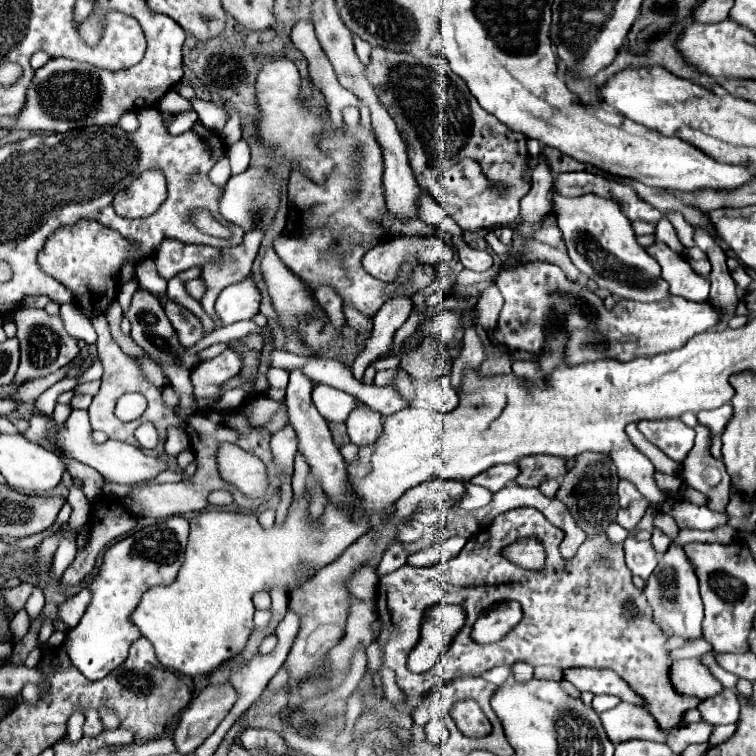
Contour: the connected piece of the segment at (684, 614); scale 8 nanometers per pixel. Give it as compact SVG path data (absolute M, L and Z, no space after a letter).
M676 546L668 548L668 552L658 562L656 570L650 574L646 588L644 588L644 596L652 610L654 622L668 624L668 630L672 636L684 638L684 642L692 642L702 636L704 606L698 594L696 574L692 572L692 566L688 564L688 558L684 556L682 548L676 548Z

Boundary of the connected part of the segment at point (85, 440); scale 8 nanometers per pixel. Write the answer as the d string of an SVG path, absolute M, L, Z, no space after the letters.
M72 410L70 418L64 424L56 424L52 418L36 412L32 416L32 420L30 420L30 428L26 430L26 438L32 440L32 442L48 438L66 456L72 456L72 458L76 458L76 460L96 468L104 476L106 482L114 482L114 484L148 482L148 480L154 480L160 472L164 472L168 468L166 462L160 456L148 456L140 448L136 448L132 444L118 442L118 440L108 440L104 444L92 442L92 430L90 430L90 422L88 422L88 412L86 410Z

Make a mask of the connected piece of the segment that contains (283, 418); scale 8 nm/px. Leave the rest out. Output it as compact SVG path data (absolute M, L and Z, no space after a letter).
M283 400L282 405L278 413L276 414L276 418L272 418L268 424L264 424L262 428L266 428L268 430L268 434L276 434L278 430L282 430L286 424L288 424L288 415L287 415L287 407L286 403Z

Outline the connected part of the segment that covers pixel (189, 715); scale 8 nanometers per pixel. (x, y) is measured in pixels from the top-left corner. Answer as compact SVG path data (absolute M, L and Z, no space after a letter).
M230 682L206 686L186 712L180 714L180 722L174 730L174 746L180 754L192 754L224 720L238 700L238 692Z

